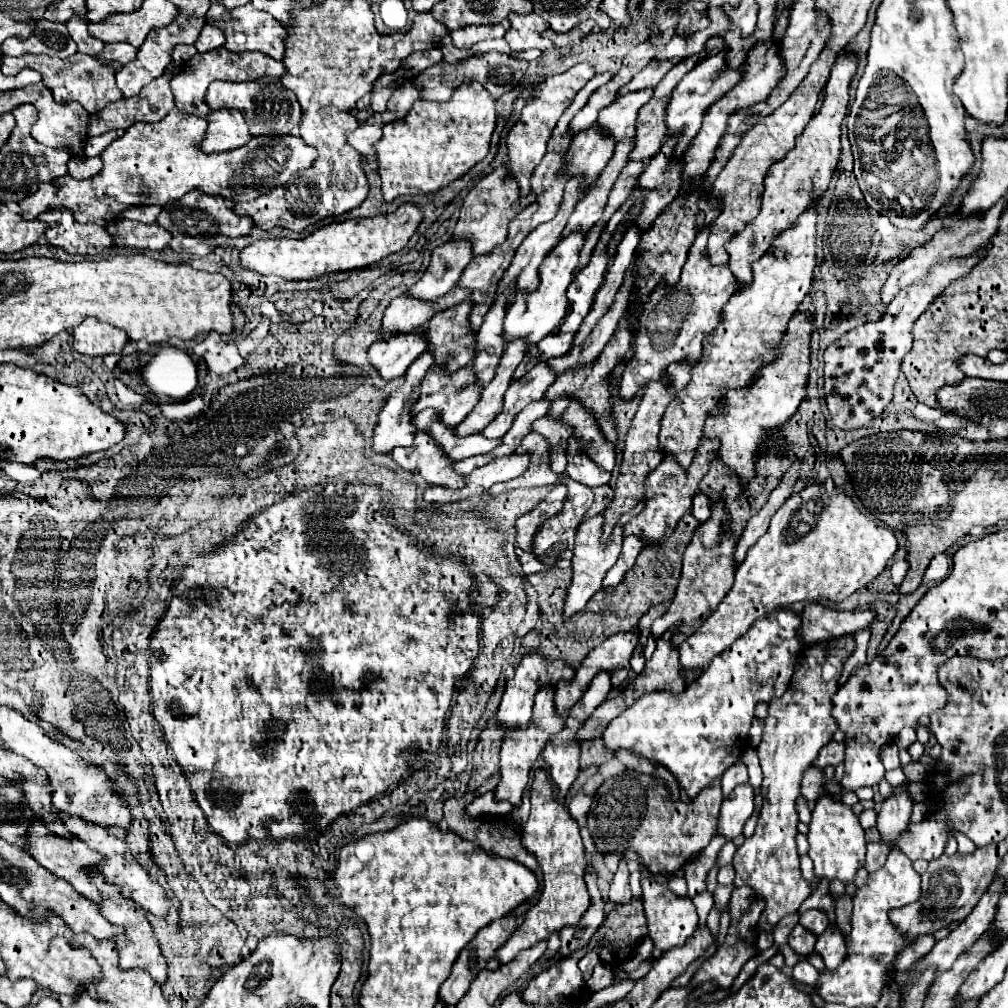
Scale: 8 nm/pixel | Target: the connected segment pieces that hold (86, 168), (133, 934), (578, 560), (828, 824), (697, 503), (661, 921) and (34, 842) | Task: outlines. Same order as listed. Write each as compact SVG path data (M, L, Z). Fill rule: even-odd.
M72 156L70 158L70 164L68 164L68 174L74 176L76 180L84 180L88 176L94 176L98 170L102 168L102 162L100 158L78 158L78 156Z
M102 894L102 904L98 906L98 912L110 922L110 924L116 924L116 926L122 926L124 928L124 934L116 936L114 942L116 946L120 948L120 968L122 970L134 970L134 968L140 968L140 970L146 970L150 972L150 976L154 976L154 980L158 984L162 984L166 980L166 962L160 954L160 946L158 946L158 940L152 932L152 926L150 922L146 920L146 916L140 912L140 908L130 900L114 900L114 898L108 898Z
M638 504L630 514L622 516L622 520L616 524L616 528L612 530L612 536L608 542L600 542L602 536L602 516L594 516L590 520L584 520L578 526L576 532L576 542L574 542L574 556L572 556L572 580L570 586L566 588L566 602L564 602L564 620L568 620L570 616L574 616L576 612L580 612L586 602L602 588L602 578L606 576L606 572L614 566L614 562L620 556L620 548L622 548L622 526L636 516L642 510L642 504Z
M820 796L816 808L812 810L808 842L810 842L808 856L814 862L816 878L840 880L844 886L854 882L858 868L864 866L862 860L866 854L866 840L858 816L850 810L850 806L834 802L830 796Z
M696 494L694 500L692 500L692 514L700 520L700 522L706 522L710 518L710 498L704 496L704 494Z
M642 878L642 904L648 922L648 938L654 942L654 948L666 952L678 944L684 944L698 928L698 914L690 898L680 898L670 892L666 884L660 884L652 878Z
M36 820L30 824L28 830L30 830L30 832L28 832L28 836L24 838L24 840L28 840L28 844L24 844L24 850L26 850L38 864L42 864L46 870L50 870L50 872L56 874L58 878L70 882L76 892L80 892L82 896L90 898L92 902L98 902L98 900L100 900L100 892L98 892L98 888L90 882L90 878L88 878L88 874L86 874L86 870L84 870L84 868L92 868L92 864L98 862L98 854L96 854L92 848L88 848L84 842L80 842L78 838L58 836L58 834L46 830L46 828L44 828L40 822L36 822Z

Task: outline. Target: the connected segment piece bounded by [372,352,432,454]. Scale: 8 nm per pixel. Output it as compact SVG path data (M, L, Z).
M424 352L422 356L418 356L418 360L414 360L414 364L410 364L410 368L404 374L404 382L386 398L386 404L384 404L384 408L378 414L378 422L376 422L374 436L372 436L372 450L376 454L388 454L396 446L410 446L412 444L412 438L414 438L416 432L414 432L414 426L410 424L412 416L408 412L410 412L410 406L414 404L414 400L418 396L416 392L418 392L420 380L426 376L430 366L432 366L432 356L428 352Z

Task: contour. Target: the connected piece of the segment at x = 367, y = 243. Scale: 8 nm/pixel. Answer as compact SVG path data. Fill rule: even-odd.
M402 204L396 212L386 216L378 214L374 218L352 218L320 226L306 238L260 238L240 250L240 264L246 270L264 276L274 274L286 280L310 280L324 274L364 268L380 262L392 252L400 252L420 222L422 212L412 204Z

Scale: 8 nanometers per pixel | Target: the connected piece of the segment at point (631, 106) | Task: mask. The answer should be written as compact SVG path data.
M644 88L626 96L620 96L616 102L606 106L598 114L598 124L614 142L622 142L626 138L634 136L634 120L636 112L642 104L646 104L652 98L652 88Z

